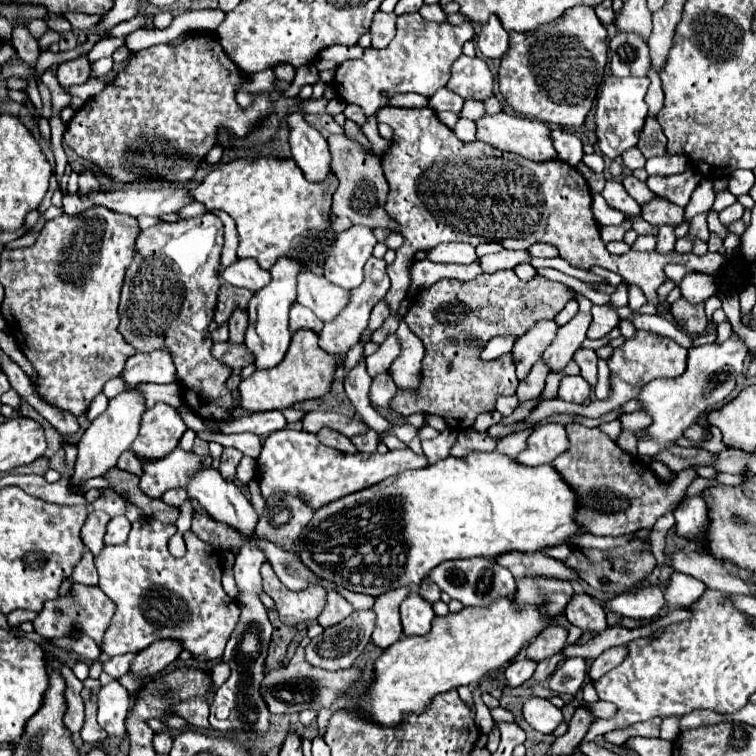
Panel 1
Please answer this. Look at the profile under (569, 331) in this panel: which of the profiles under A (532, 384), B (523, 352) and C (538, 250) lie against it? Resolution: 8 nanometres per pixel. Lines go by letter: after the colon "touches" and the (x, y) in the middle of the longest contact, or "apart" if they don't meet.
A: touches (545, 364)
B: touches (551, 343)
C: apart

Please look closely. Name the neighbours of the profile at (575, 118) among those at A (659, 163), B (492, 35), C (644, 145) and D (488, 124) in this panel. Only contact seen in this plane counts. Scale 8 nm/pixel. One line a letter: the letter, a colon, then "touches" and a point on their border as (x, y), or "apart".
A: apart
B: touches (508, 46)
C: apart
D: touches (533, 118)

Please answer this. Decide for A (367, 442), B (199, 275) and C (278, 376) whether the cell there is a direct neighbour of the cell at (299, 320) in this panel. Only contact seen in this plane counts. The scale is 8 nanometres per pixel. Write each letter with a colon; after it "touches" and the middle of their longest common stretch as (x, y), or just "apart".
A: apart
B: apart
C: touches (306, 329)

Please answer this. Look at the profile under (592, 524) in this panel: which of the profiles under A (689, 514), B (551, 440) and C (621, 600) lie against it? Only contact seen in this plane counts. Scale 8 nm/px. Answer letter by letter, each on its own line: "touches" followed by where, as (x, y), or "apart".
A: touches (677, 503)
B: touches (566, 448)
C: apart

